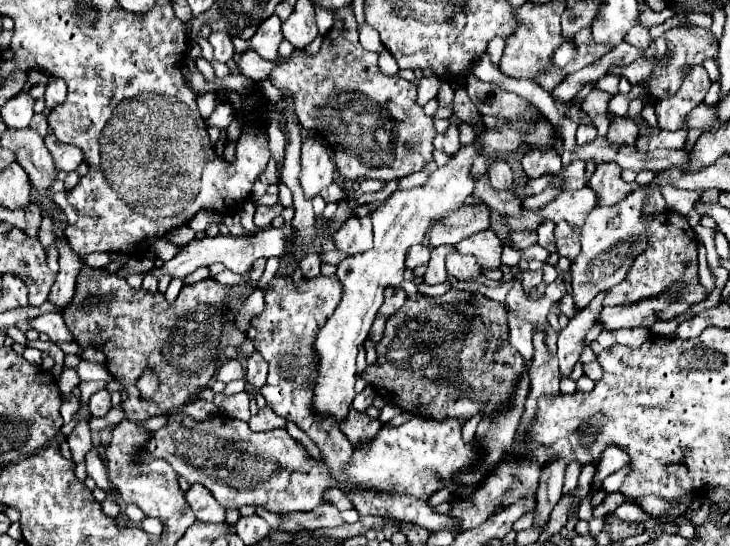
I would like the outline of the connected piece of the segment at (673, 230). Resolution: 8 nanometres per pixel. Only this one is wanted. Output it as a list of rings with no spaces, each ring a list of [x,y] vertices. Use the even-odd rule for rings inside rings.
[[[670,209],[650,215],[648,217],[648,229],[646,229],[646,241],[648,241],[646,251],[640,253],[634,259],[626,279],[622,283],[618,283],[614,289],[606,291],[606,297],[604,297],[602,305],[632,305],[632,303],[638,303],[638,301],[644,301],[644,299],[658,297],[664,291],[672,289],[676,283],[682,283],[680,297],[678,297],[680,301],[700,303],[702,299],[708,297],[706,289],[698,281],[696,233],[688,225],[684,215],[680,215],[676,211],[670,211]],[[686,241],[690,241],[690,245]]]

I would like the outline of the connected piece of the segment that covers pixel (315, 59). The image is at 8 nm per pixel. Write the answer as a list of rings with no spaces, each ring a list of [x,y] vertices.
[[[350,5],[342,7],[342,9],[334,9],[334,23],[332,23],[332,29],[322,37],[322,45],[320,45],[320,51],[316,55],[310,55],[306,51],[292,51],[292,55],[276,69],[270,71],[268,79],[272,81],[272,85],[278,89],[278,91],[288,91],[290,97],[294,99],[294,113],[300,121],[300,125],[306,129],[306,131],[316,131],[322,135],[322,139],[326,141],[326,145],[332,147],[334,151],[334,165],[338,169],[338,175],[340,179],[348,179],[348,181],[356,181],[360,177],[364,179],[378,179],[378,181],[392,181],[392,179],[400,179],[400,177],[406,177],[410,173],[416,173],[416,171],[422,171],[430,161],[432,161],[432,151],[434,151],[434,137],[436,137],[436,129],[432,125],[432,119],[424,115],[422,107],[416,103],[416,85],[414,83],[408,83],[404,81],[402,77],[394,75],[394,77],[388,77],[388,75],[382,75],[380,69],[378,69],[378,53],[370,53],[366,51],[360,41],[358,41],[358,23],[354,19],[354,11]]]

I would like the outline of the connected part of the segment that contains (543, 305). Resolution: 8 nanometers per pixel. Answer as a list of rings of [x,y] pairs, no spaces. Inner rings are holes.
[[[520,271],[514,278],[514,286],[508,292],[505,303],[514,316],[544,328],[551,306],[562,296],[561,287],[552,282],[547,285],[542,298],[537,301],[528,300],[522,288],[522,272]]]

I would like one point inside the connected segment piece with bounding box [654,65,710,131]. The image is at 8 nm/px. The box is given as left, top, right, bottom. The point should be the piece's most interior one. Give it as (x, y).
(671, 112)

